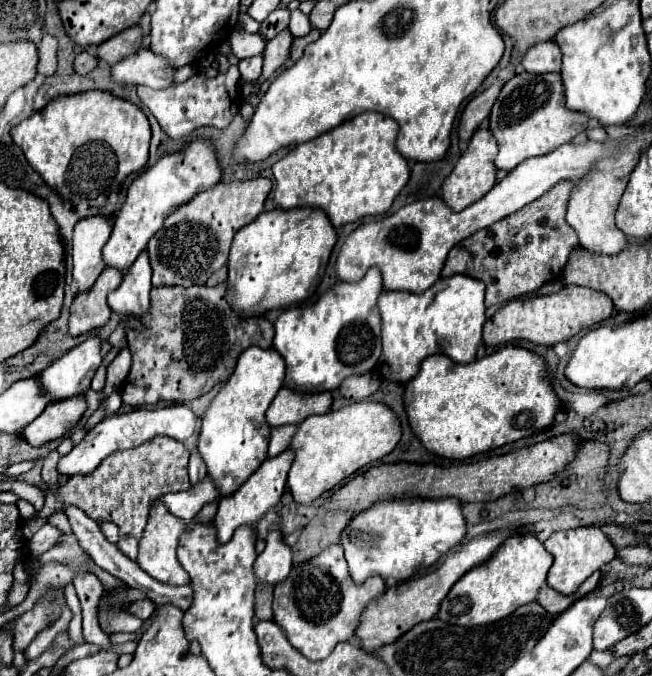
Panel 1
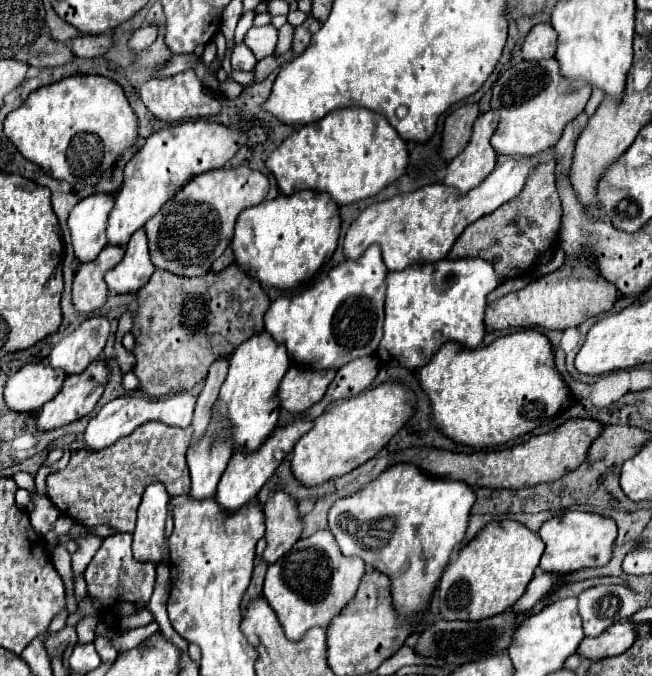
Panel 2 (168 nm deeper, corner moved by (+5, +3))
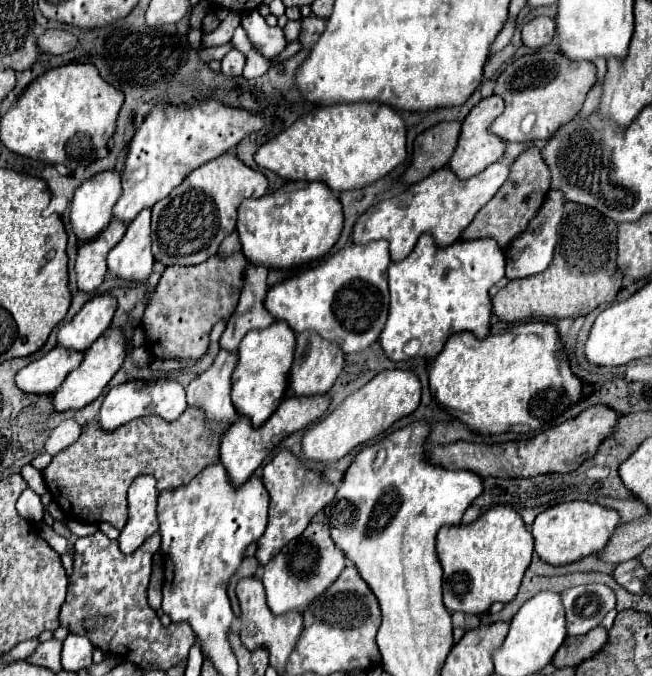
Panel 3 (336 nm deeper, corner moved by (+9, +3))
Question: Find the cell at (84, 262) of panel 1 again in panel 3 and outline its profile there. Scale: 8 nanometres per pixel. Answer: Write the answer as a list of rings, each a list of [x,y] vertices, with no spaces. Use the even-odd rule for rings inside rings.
[[[101,171],[83,181],[71,201],[71,225],[79,241],[97,237],[109,223],[111,211],[121,197],[121,173]]]

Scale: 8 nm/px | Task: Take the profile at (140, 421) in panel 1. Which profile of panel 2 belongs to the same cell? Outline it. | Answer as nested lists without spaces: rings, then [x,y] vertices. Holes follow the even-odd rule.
[[[187,391],[175,393],[175,395],[167,395],[161,399],[149,399],[149,397],[141,397],[141,395],[127,395],[127,397],[117,397],[109,403],[105,403],[101,407],[101,411],[89,421],[85,435],[83,435],[83,447],[87,451],[101,451],[109,445],[113,445],[117,439],[131,435],[137,427],[141,427],[143,423],[149,421],[161,421],[165,425],[171,427],[181,427],[187,429],[193,417],[193,405],[195,405],[195,397]]]

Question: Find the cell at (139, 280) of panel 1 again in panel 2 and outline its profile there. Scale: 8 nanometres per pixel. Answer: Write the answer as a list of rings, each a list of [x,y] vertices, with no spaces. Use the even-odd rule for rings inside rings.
[[[137,231],[137,235],[131,237],[123,261],[113,267],[105,275],[105,283],[111,293],[135,293],[143,285],[147,285],[149,277],[153,275],[155,267],[149,261],[149,249],[147,249],[147,237],[145,231]]]

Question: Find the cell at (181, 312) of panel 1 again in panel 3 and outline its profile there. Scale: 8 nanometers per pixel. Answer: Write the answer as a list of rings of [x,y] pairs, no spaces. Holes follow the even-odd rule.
[[[233,253],[231,257],[207,259],[205,263],[193,267],[177,267],[169,265],[155,293],[149,299],[149,305],[143,313],[143,329],[147,331],[149,349],[155,357],[165,355],[173,359],[199,359],[209,347],[209,333],[213,325],[221,319],[229,319],[237,307],[241,289],[243,289],[243,275],[245,275],[247,259],[243,253]],[[235,275],[237,275],[237,289],[235,289]],[[221,279],[221,283],[219,283]],[[221,289],[221,297],[219,297]]]

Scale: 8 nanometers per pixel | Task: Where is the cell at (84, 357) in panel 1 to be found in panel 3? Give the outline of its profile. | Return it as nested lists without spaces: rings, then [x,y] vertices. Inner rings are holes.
[[[109,293],[95,295],[89,299],[81,311],[59,329],[59,345],[65,349],[87,351],[111,325],[113,313],[117,309],[117,299]]]

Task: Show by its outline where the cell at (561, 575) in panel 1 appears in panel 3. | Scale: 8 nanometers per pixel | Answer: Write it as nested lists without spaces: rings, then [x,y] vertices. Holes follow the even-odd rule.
[[[567,501],[567,503],[553,505],[543,513],[539,513],[533,523],[535,553],[551,565],[567,565],[579,561],[587,555],[601,551],[617,525],[619,525],[619,513],[599,503]]]

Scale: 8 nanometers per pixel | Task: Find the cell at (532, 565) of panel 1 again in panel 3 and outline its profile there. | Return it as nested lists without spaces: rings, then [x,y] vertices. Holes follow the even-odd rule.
[[[507,505],[487,509],[469,525],[445,525],[437,533],[437,555],[443,567],[443,601],[449,611],[485,613],[495,601],[509,603],[533,557],[533,537],[519,513]]]

